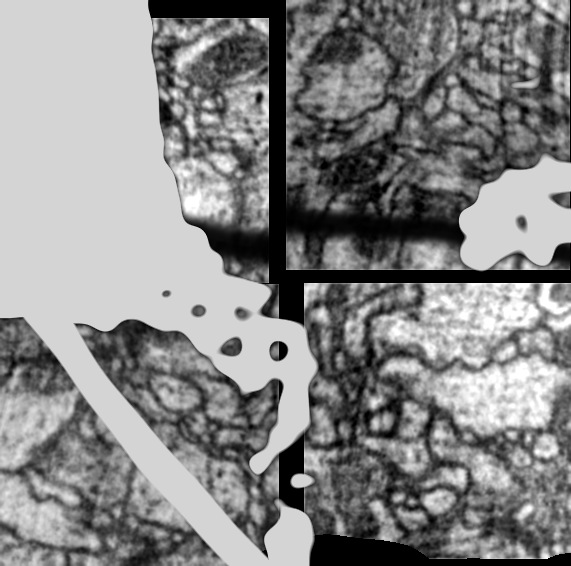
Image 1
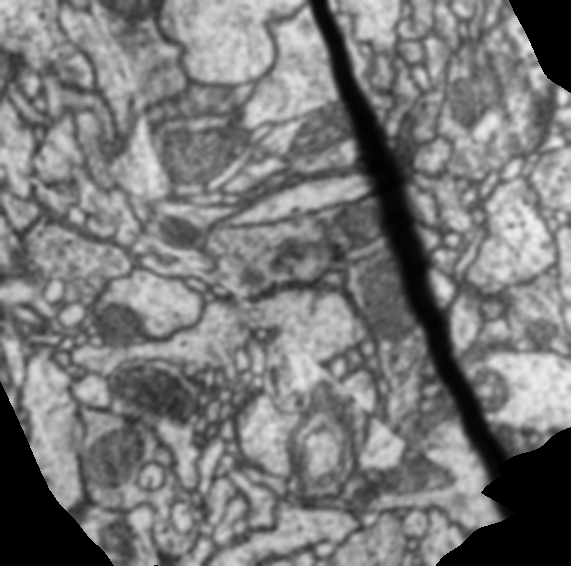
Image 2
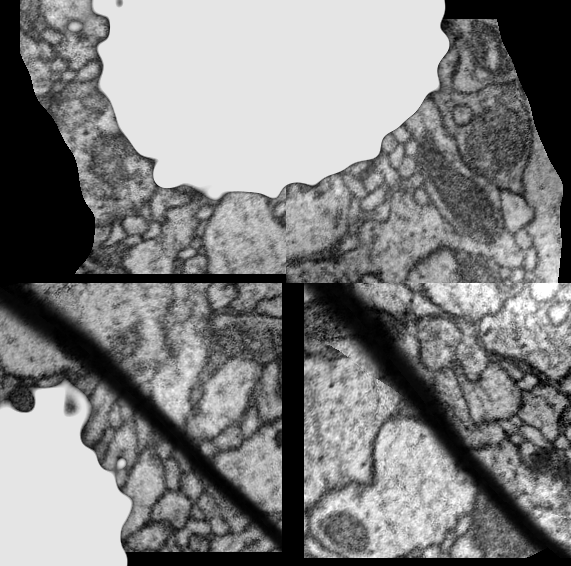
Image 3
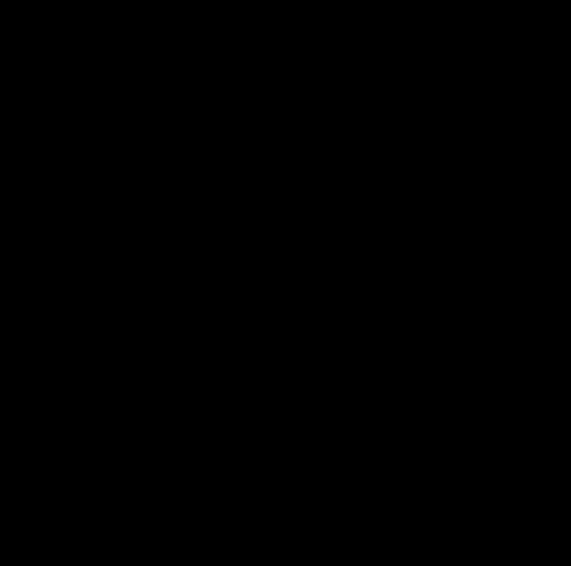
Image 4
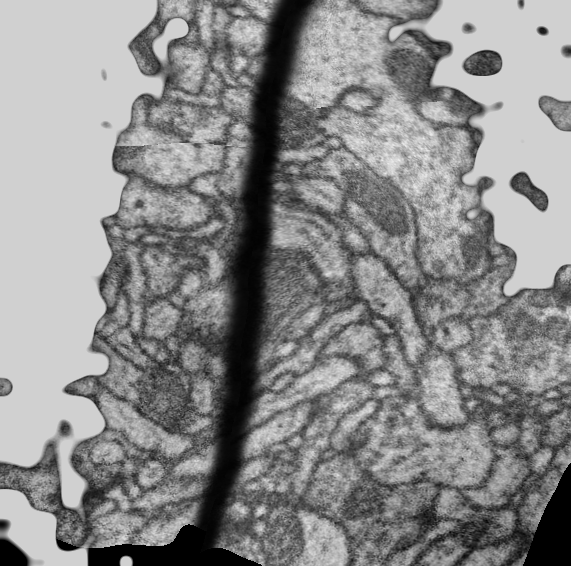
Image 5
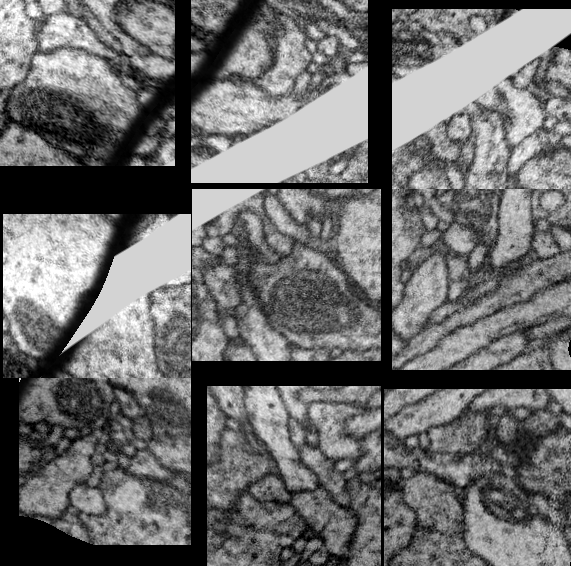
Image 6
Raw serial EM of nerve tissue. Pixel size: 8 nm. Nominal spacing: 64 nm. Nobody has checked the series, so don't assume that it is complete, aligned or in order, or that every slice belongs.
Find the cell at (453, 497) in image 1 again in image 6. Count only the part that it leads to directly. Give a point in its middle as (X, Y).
(87, 500)

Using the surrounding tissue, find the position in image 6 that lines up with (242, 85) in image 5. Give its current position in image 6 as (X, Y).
(125, 72)

